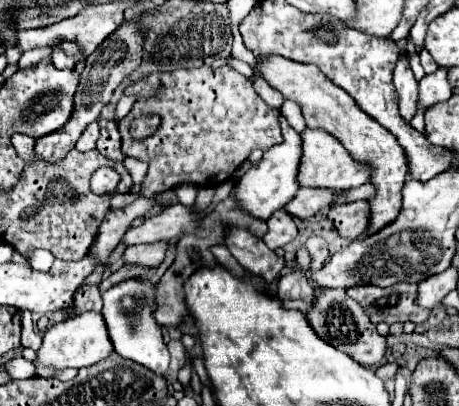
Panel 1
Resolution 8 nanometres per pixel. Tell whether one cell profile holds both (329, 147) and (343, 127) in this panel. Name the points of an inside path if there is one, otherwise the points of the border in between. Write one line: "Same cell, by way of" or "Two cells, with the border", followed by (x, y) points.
Two cells, with the border (307, 128), (323, 129), (326, 133), (333, 135), (354, 158), (354, 161), (367, 165), (371, 171), (368, 182)

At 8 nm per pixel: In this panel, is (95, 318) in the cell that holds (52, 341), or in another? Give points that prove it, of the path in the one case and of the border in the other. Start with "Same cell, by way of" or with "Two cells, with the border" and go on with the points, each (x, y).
Same cell, by way of (74, 333)

